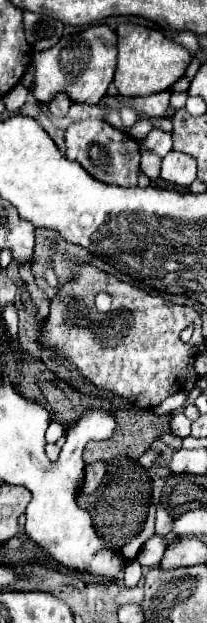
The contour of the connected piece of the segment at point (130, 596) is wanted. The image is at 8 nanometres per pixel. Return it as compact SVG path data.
M121 588L119 594L117 594L117 604L123 606L123 604L141 604L143 600L143 590L129 590L129 588Z

